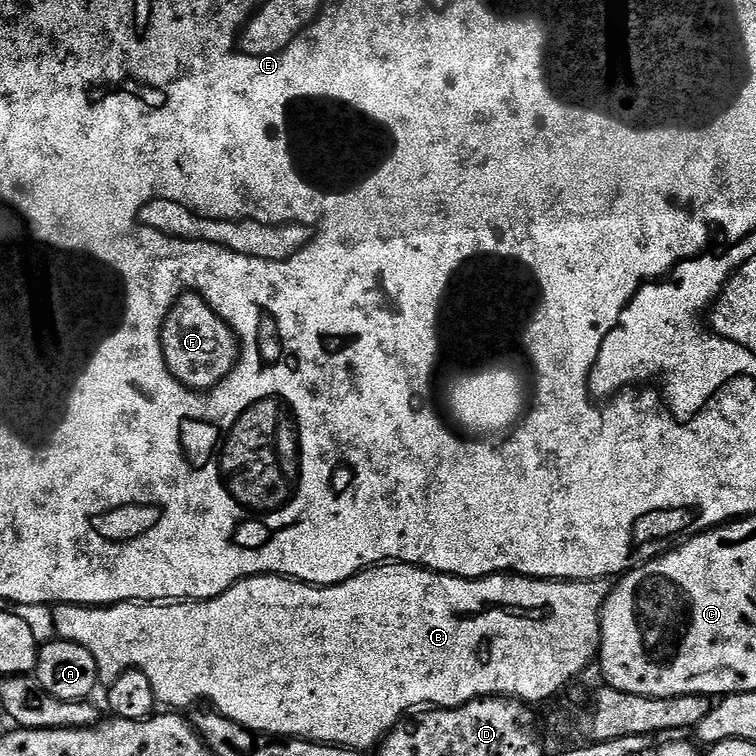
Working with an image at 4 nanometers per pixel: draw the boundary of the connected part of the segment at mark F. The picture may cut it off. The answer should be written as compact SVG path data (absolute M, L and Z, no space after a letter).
M185 292L172 303L172 309L166 314L164 325L160 328L160 345L164 362L173 378L187 388L197 390L207 390L222 383L240 359L240 342L232 333L231 326L222 322L222 318L218 318L218 314L214 314L211 306L196 292Z

